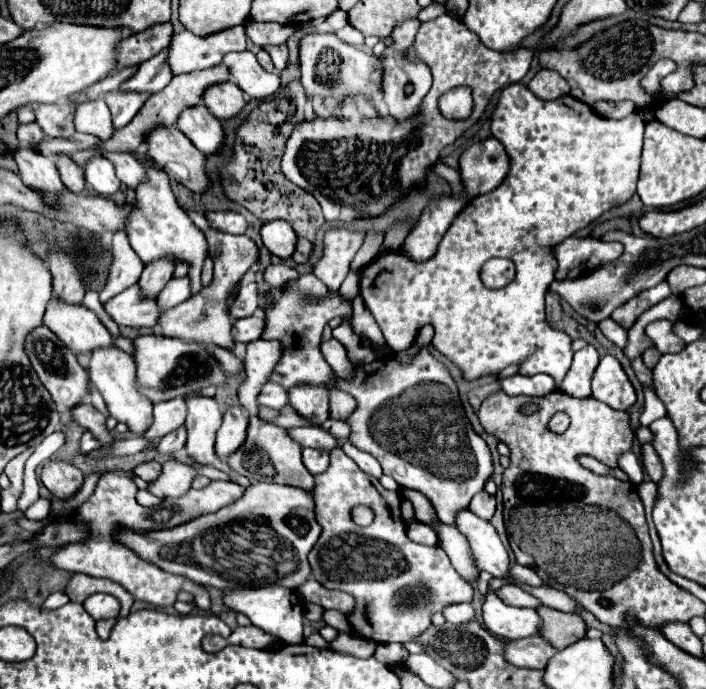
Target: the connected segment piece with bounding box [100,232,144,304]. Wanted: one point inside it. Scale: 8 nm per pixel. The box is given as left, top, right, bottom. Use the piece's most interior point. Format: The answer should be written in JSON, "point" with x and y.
{"point":[126,269]}

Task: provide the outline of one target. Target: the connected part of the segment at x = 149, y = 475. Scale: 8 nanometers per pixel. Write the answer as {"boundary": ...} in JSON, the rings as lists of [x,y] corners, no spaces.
{"boundary":[[[156,460],[144,462],[144,464],[136,466],[134,472],[136,472],[136,476],[140,476],[140,478],[146,480],[146,482],[154,482],[154,480],[160,476],[160,472],[162,472],[162,464],[156,462]]]}

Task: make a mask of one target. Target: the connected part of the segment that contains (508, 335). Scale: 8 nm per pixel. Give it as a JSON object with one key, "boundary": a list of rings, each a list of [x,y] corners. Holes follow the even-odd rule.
{"boundary":[[[518,82],[504,88],[492,114],[492,134],[504,144],[512,162],[504,182],[496,190],[476,196],[464,206],[444,234],[436,256],[428,262],[414,262],[402,252],[380,254],[364,268],[360,294],[378,322],[386,344],[394,352],[406,350],[412,344],[416,328],[434,324],[436,334],[432,344],[462,368],[466,380],[498,374],[508,364],[518,362],[520,374],[548,374],[554,378],[556,388],[560,388],[574,352],[572,338],[562,330],[550,328],[544,316],[544,296],[556,272],[556,260],[550,250],[636,194],[644,120],[636,112],[622,120],[602,118],[588,104],[572,96],[544,102],[536,98],[528,86]],[[490,258],[510,258],[516,264],[516,278],[500,290],[480,286],[480,268]]]}

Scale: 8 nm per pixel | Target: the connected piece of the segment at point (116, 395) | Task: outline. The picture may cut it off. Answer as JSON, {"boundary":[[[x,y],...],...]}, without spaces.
{"boundary":[[[118,346],[96,348],[96,352],[92,352],[88,372],[90,372],[92,384],[100,390],[100,394],[102,394],[106,406],[108,406],[110,416],[114,416],[118,422],[128,424],[128,428],[136,434],[142,434],[150,428],[150,424],[152,424],[152,404],[148,402],[146,396],[142,396],[136,390],[136,364],[134,364],[130,354],[126,354]]]}

